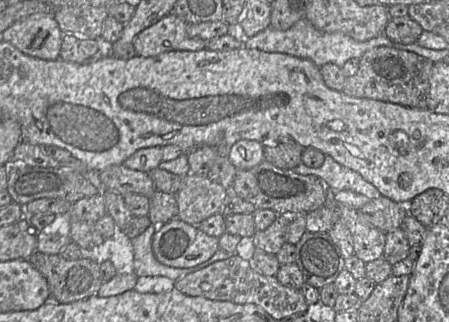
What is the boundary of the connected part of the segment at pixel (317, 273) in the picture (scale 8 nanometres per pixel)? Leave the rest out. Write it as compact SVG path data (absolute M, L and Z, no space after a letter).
M305 232L295 244L295 262L305 282L320 289L332 284L344 269L344 257L326 232Z

